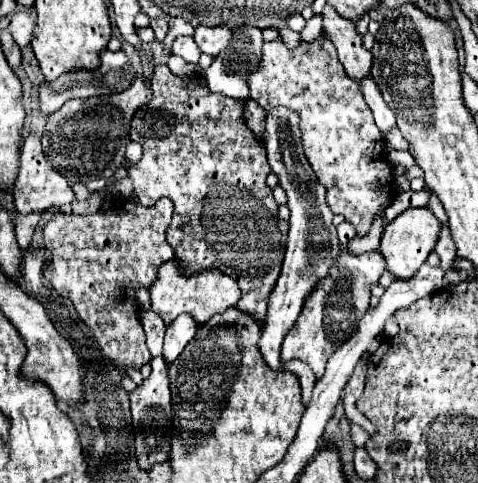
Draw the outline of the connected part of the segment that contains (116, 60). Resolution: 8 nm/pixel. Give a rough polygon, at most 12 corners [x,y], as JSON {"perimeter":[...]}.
{"perimeter":[[125,51],[101,53],[97,71],[41,83],[39,107],[51,115],[69,99],[125,91],[135,79]]}

